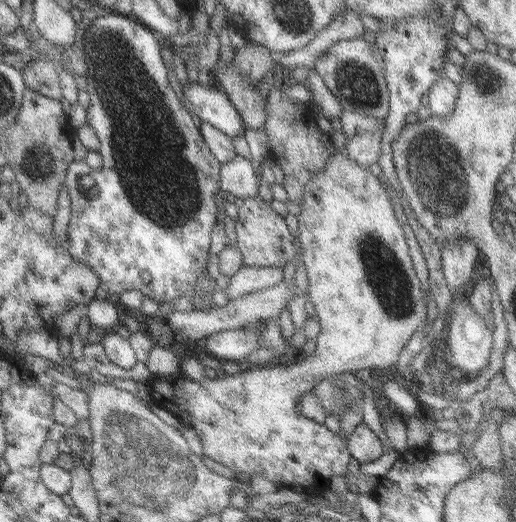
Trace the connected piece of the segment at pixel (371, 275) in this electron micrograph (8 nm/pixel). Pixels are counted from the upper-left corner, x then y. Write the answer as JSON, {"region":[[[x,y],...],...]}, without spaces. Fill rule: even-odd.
{"region":[[[338,150],[326,160],[322,171],[315,173],[304,187],[302,204],[299,205],[300,212],[295,215],[295,218],[297,219],[296,234],[299,248],[302,251],[302,265],[305,267],[308,281],[306,289],[308,291],[307,299],[312,303],[315,318],[319,321],[319,330],[314,339],[316,342],[314,351],[310,354],[301,355],[299,363],[296,363],[296,365],[289,365],[288,363],[288,367],[268,367],[268,369],[256,369],[256,366],[254,366],[254,371],[246,371],[246,367],[237,367],[237,369],[244,369],[244,371],[232,373],[232,375],[228,373],[226,377],[204,377],[200,381],[192,380],[181,374],[168,374],[165,376],[150,375],[145,383],[145,387],[154,405],[166,410],[178,420],[178,424],[186,428],[192,428],[196,432],[198,441],[202,446],[202,455],[206,458],[224,465],[224,467],[232,470],[234,475],[244,473],[249,478],[251,475],[265,477],[266,480],[280,489],[286,488],[294,491],[294,493],[304,493],[308,498],[316,498],[326,488],[328,479],[332,477],[349,477],[347,467],[351,455],[348,454],[344,442],[336,433],[328,431],[324,425],[313,423],[310,419],[306,419],[306,417],[298,413],[299,398],[304,393],[311,391],[312,386],[322,378],[337,376],[346,372],[350,373],[359,369],[369,369],[375,372],[386,369],[386,367],[392,367],[392,365],[396,364],[398,352],[402,349],[402,346],[408,342],[412,333],[418,329],[418,325],[424,321],[426,304],[422,288],[420,288],[418,279],[412,269],[412,262],[408,256],[408,248],[404,240],[402,227],[394,217],[389,196],[378,184],[376,177],[372,176],[369,172],[368,167],[354,163],[354,160],[349,158],[344,151]]]}

